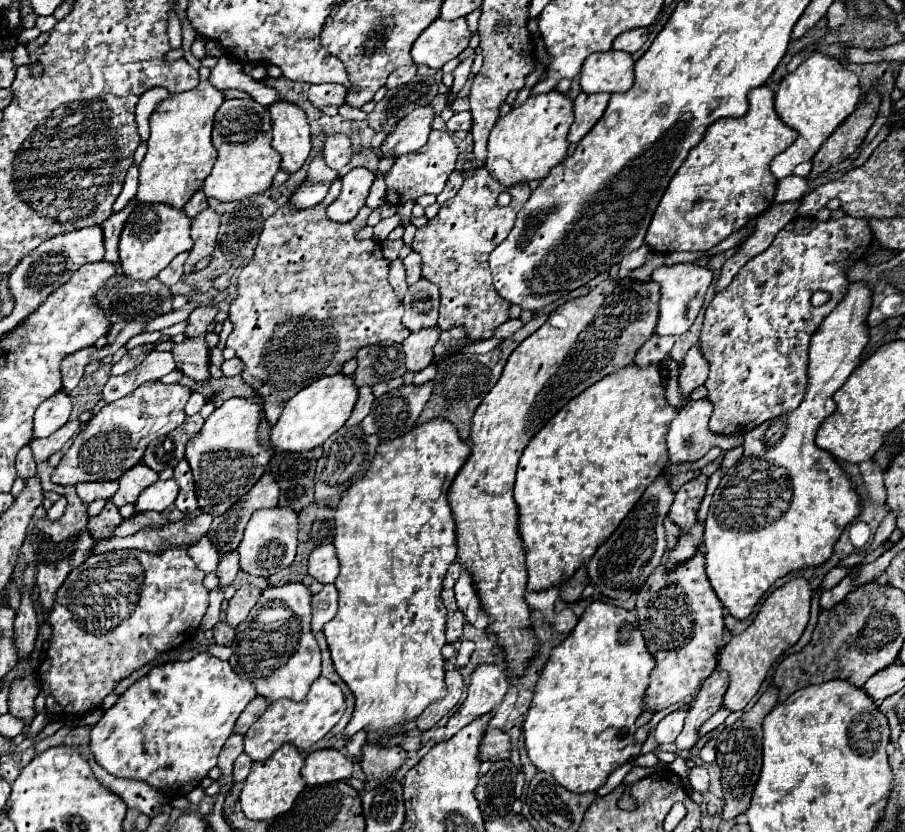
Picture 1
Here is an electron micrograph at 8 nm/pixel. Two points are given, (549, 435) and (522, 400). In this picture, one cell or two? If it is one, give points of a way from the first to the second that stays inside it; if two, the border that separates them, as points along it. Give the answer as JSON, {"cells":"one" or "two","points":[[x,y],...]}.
{"cells":"two","points":[[516,479],[520,458],[530,440],[570,400],[573,400],[584,391]]}

